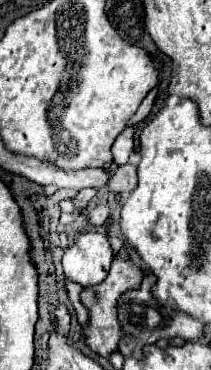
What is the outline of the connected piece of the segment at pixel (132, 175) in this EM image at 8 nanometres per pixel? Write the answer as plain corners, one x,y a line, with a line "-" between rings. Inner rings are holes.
123,164
115,170
113,178
109,180
109,188
113,194
127,194
137,186
137,166

